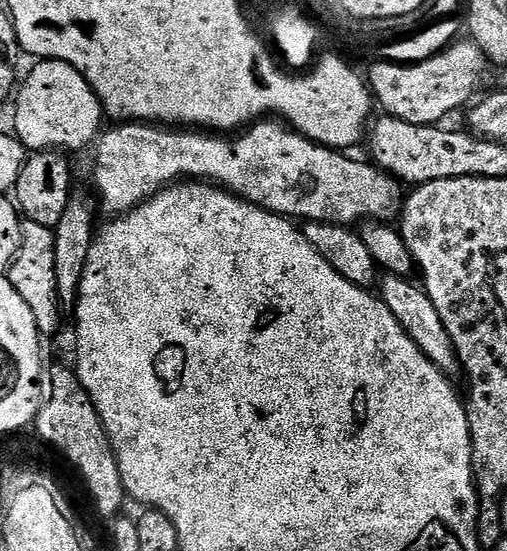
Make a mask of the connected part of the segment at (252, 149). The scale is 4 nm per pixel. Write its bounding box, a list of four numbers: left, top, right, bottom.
[95,120,405,228]

